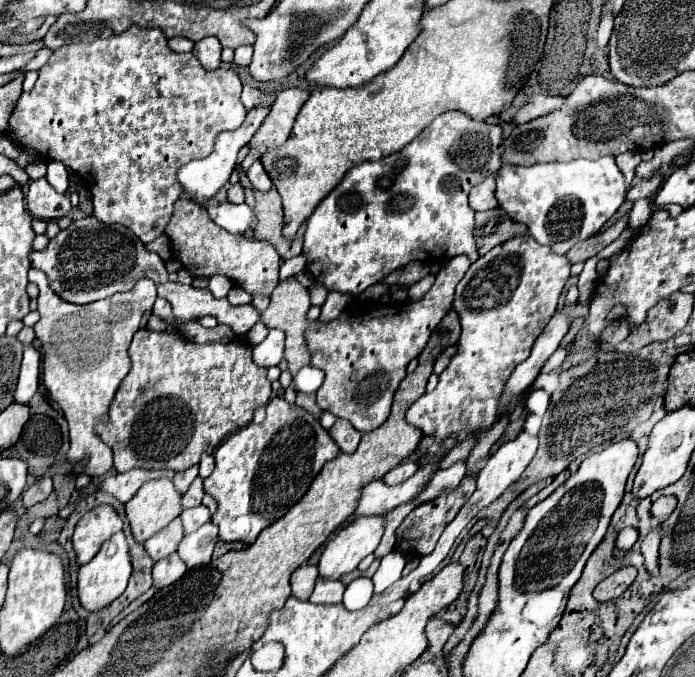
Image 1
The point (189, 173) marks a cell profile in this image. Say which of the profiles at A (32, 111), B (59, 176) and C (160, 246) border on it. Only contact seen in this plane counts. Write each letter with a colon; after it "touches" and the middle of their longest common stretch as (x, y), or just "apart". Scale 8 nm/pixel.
A: touches (206, 155)
B: apart
C: apart

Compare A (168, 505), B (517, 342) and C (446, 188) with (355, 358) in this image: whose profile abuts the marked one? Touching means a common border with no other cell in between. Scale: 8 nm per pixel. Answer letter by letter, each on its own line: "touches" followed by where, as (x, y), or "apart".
A: apart
B: touches (457, 284)
C: touches (459, 255)

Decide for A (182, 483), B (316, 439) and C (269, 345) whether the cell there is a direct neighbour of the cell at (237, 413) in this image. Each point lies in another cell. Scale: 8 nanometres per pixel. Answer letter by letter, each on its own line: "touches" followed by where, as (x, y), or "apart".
A: touches (187, 468)
B: touches (231, 433)
C: touches (253, 359)

